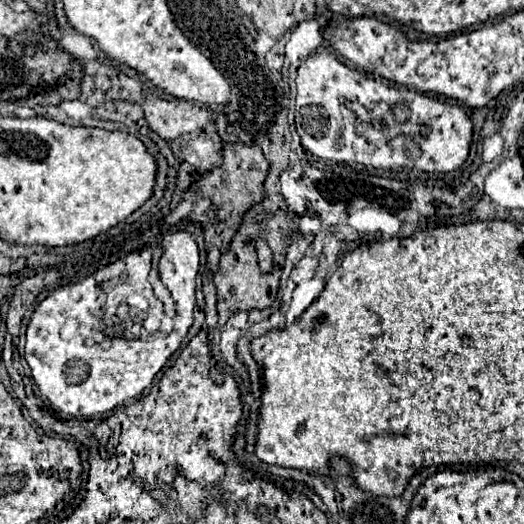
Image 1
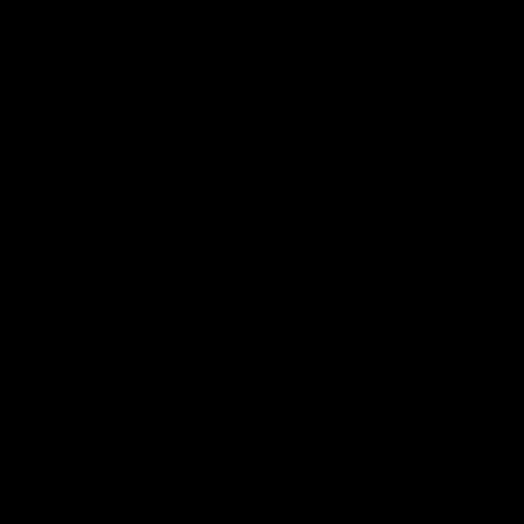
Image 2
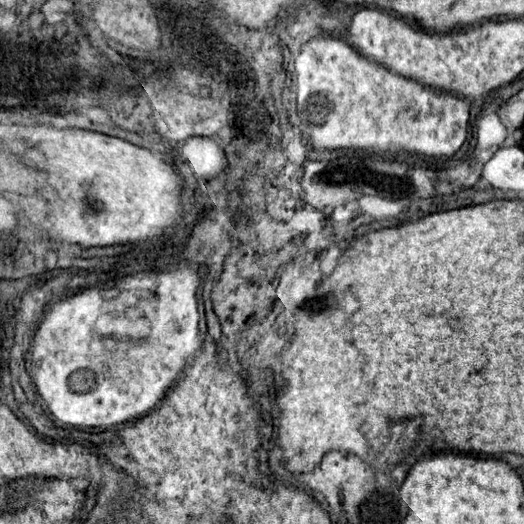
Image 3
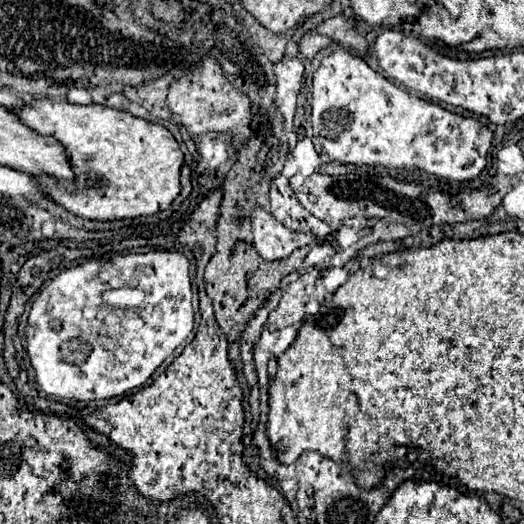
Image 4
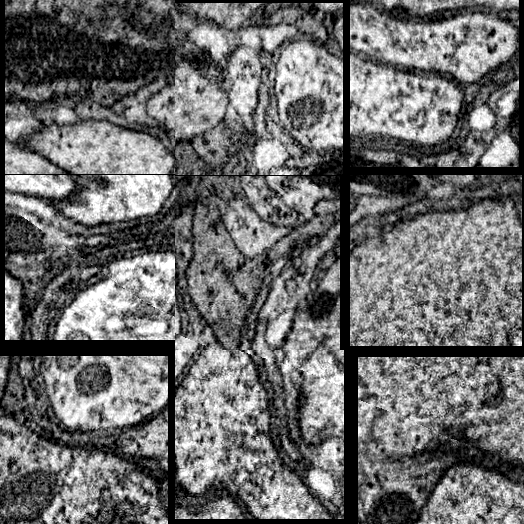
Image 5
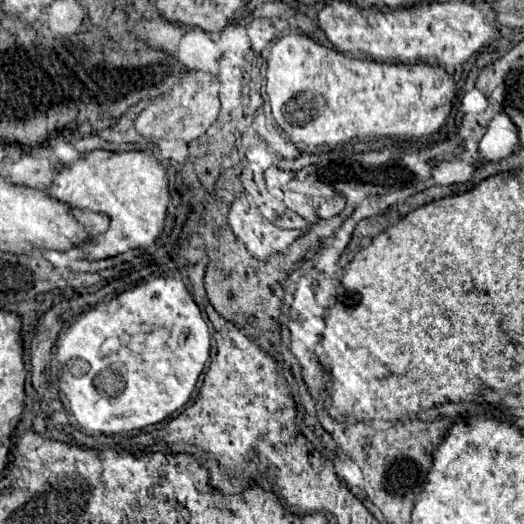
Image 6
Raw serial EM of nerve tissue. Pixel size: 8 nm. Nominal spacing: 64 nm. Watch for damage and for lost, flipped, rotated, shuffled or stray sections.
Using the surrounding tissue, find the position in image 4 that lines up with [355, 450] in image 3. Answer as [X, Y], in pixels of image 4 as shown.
[330, 456]

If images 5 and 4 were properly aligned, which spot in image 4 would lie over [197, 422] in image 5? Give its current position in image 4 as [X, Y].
[175, 414]

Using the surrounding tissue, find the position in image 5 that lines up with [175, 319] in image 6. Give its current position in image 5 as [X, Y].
[164, 295]

